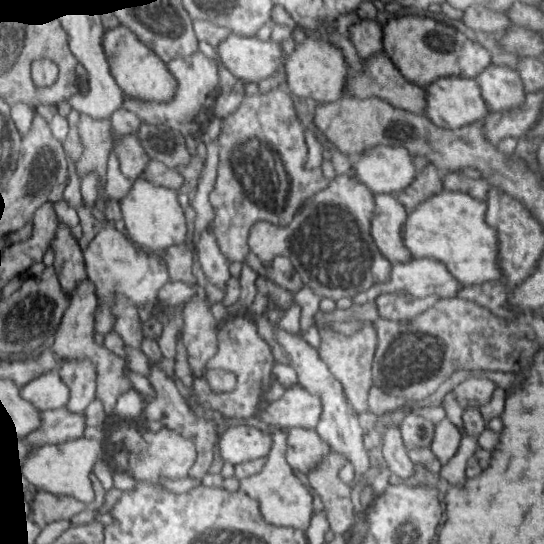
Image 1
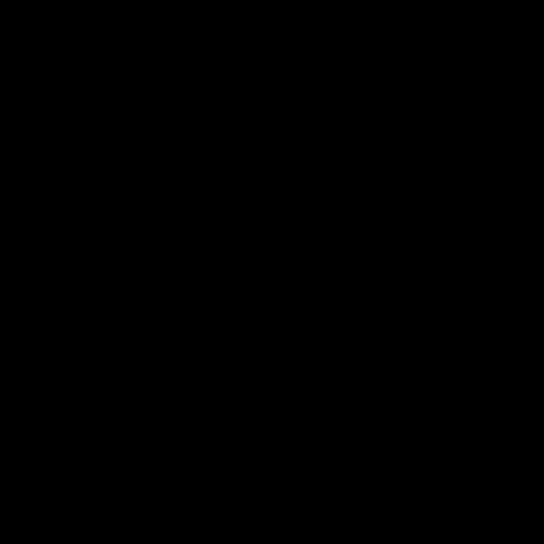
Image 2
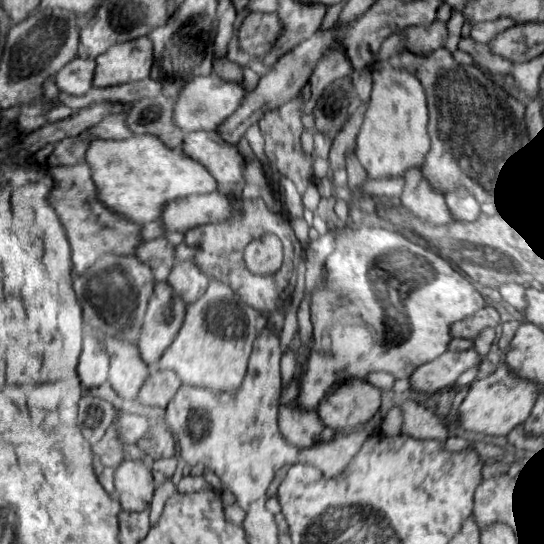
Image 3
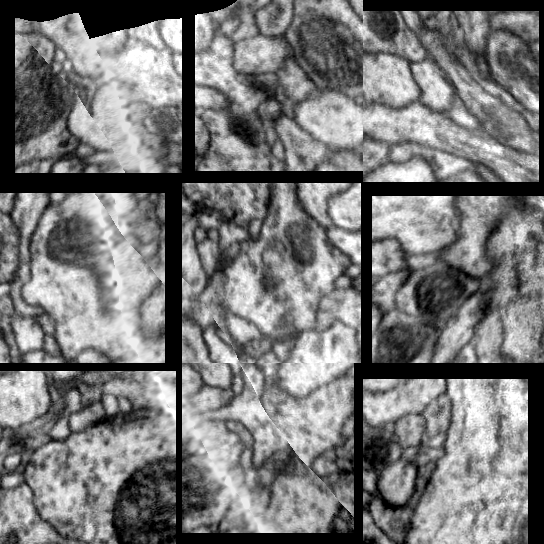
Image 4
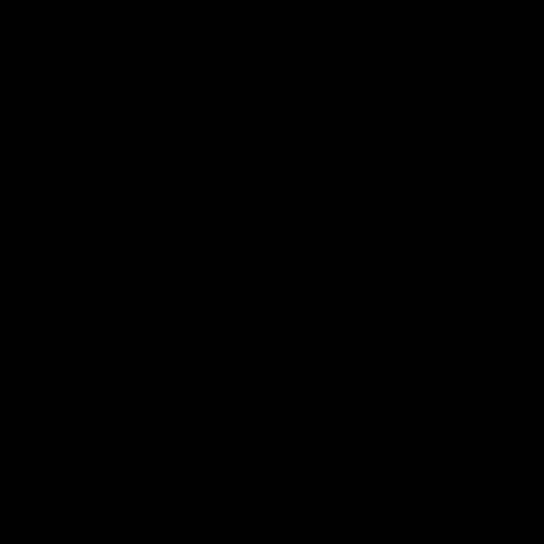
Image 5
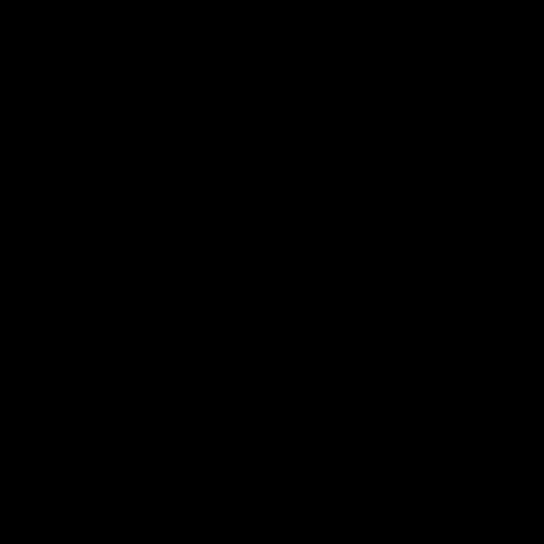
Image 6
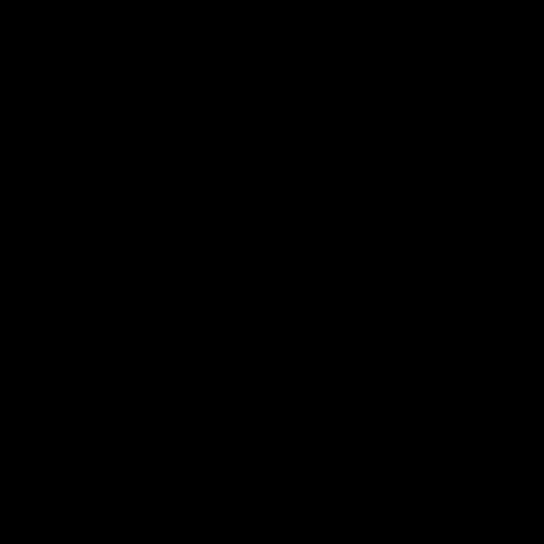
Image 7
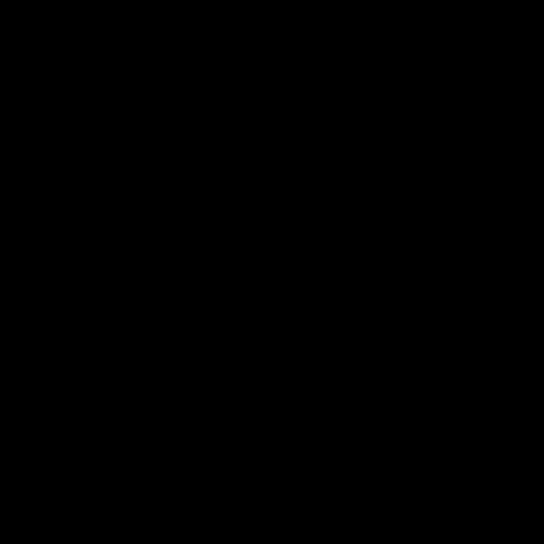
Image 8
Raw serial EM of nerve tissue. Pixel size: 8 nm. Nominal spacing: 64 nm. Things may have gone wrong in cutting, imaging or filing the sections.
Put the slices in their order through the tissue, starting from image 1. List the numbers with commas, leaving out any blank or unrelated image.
1, 4, 3

